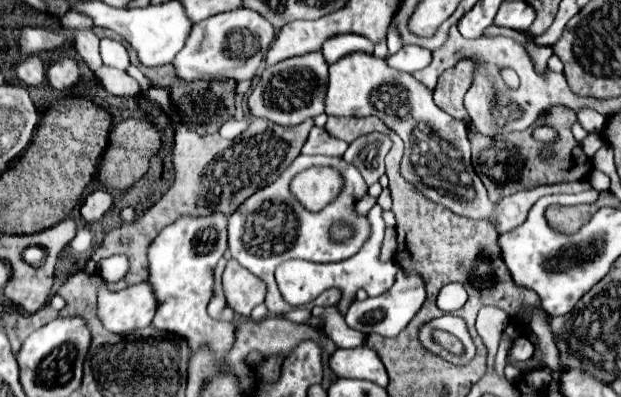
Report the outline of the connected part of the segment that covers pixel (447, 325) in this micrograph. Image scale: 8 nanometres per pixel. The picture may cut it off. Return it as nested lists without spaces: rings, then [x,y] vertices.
[[[442,315],[442,317],[436,317],[436,319],[428,321],[428,325],[438,325],[438,329],[444,329],[444,331],[456,335],[464,343],[464,347],[474,347],[474,341],[468,333],[466,321],[458,315]]]

